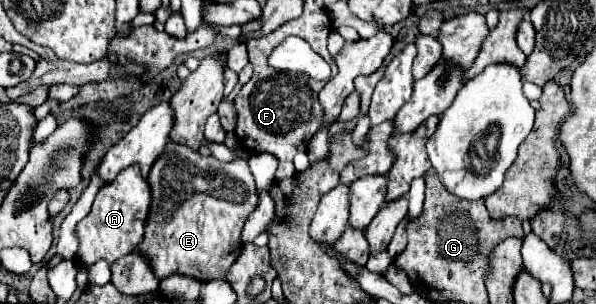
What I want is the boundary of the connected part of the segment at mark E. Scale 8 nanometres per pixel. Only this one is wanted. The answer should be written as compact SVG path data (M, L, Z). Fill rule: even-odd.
M170 140L152 164L148 180L154 194L152 212L148 214L144 244L136 252L150 258L156 278L186 274L200 282L226 280L228 268L242 252L242 226L258 204L248 160L238 156L232 162L220 162Z

